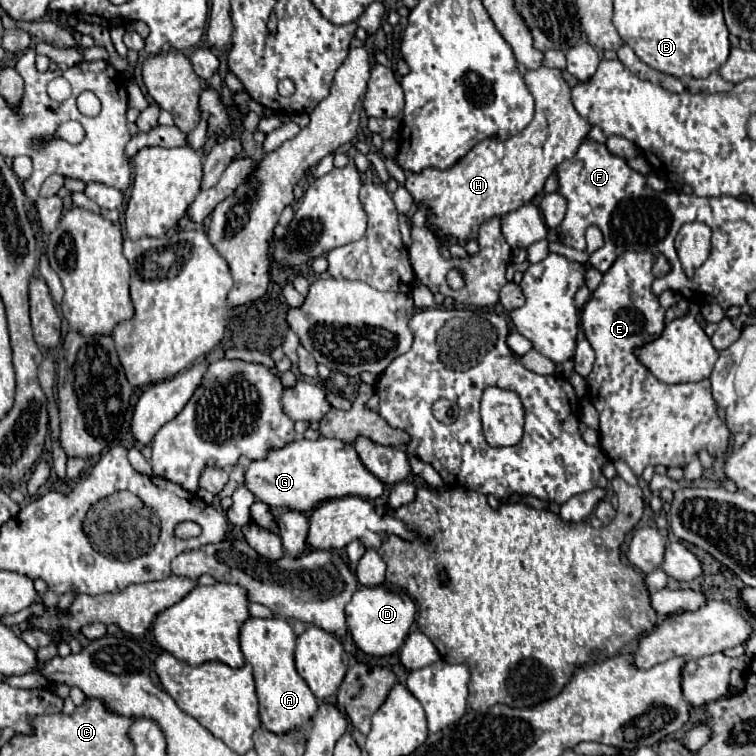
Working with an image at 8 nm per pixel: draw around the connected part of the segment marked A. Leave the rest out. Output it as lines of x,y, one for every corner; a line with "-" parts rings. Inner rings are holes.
249,618
241,628
241,650
245,662
253,666
253,676
257,684
259,718
261,724
273,734
287,734
289,730
303,726
313,718
319,706
315,694
295,670
295,640
297,636
285,618

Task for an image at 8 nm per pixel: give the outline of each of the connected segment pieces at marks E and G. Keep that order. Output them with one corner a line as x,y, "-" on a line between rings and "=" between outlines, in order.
625,252
621,254
609,272
603,274
601,286
591,294
589,302
581,312
581,324
585,338
595,350
595,366
593,372
585,378
589,386
589,396
593,406
599,412
599,446
605,450
605,456
615,462
623,460
639,478
647,466
681,466
685,468
691,460
699,458
701,450
707,450
713,458
723,458
729,446
729,428
717,416
717,404
711,396
709,380
689,382
669,386
659,382
649,368
645,368
639,358
633,354
637,346
645,342
653,342
653,338
661,336
665,328
665,308
659,304
657,296
651,292
651,284
655,278
661,278
663,272
669,272
669,260
663,254
651,252
=
297,438
281,450
271,450
269,458
251,462
245,472
245,484
257,500
273,508
297,512
311,512
323,500
337,500
345,496
377,500
385,492
385,484
363,466
353,444
335,438

